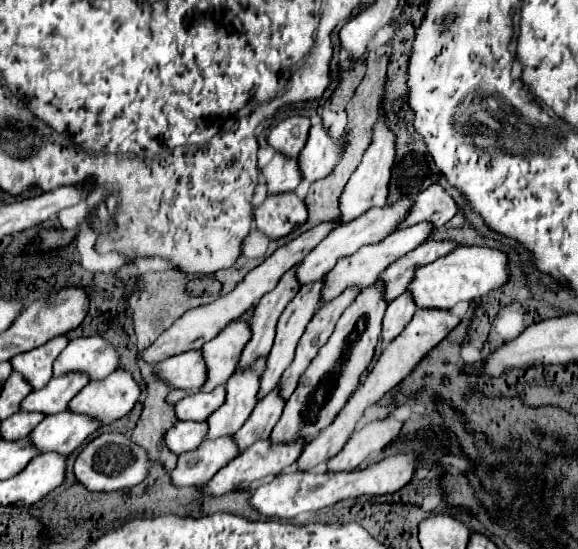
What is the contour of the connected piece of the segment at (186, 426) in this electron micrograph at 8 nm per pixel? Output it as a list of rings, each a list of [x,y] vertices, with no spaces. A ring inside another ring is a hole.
[[[176,422],[168,432],[164,432],[164,444],[172,448],[174,454],[188,452],[200,446],[204,440],[204,422]]]

